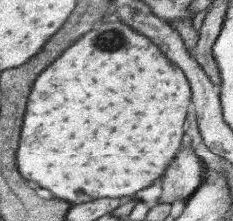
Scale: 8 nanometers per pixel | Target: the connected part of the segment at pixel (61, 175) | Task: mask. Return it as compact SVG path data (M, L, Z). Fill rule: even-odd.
M116 20L101 24L99 28L93 28L91 32L81 36L71 48L65 50L65 54L61 58L57 58L35 80L33 90L29 94L27 112L25 112L25 118L23 118L21 142L19 142L19 150L17 150L19 172L23 174L23 178L27 178L31 182L37 182L39 186L51 190L51 194L55 194L57 198L75 205L91 202L91 200L97 200L97 198L121 199L121 196L127 197L139 193L139 191L153 185L153 182L165 172L165 168L175 158L175 154L181 146L183 124L185 124L189 104L191 104L191 88L189 88L189 82L187 82L185 74L159 50L159 46L155 46L149 40L149 37L145 38L145 36L133 32L129 26L121 21Z

